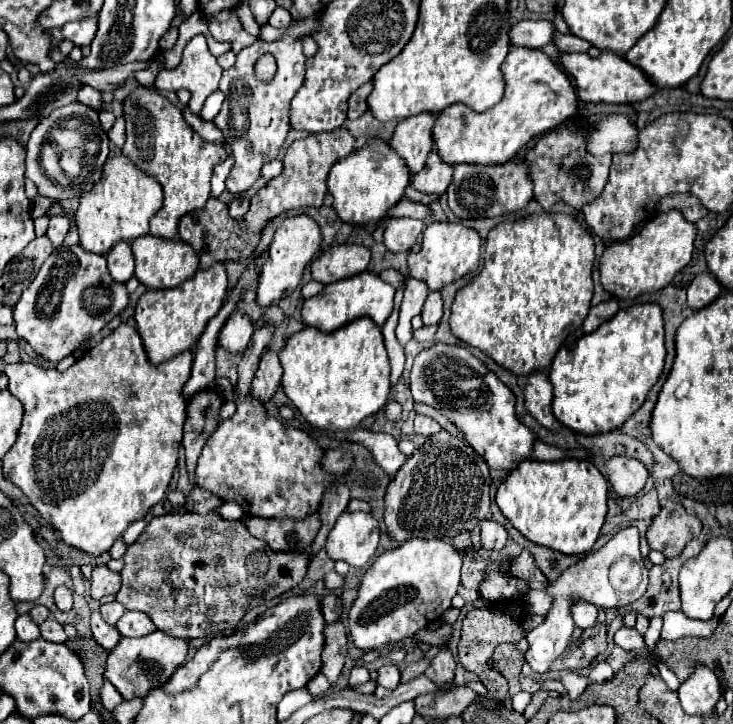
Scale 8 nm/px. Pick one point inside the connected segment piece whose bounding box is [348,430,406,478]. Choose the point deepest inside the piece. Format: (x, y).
(384, 450)

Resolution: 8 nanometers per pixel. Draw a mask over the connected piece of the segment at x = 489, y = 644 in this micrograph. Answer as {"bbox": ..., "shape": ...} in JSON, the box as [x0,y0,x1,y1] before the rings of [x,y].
{"bbox":[458,594,528,700],"shape":[[[520,594],[516,598],[508,598],[508,600],[500,600],[500,602],[486,600],[484,608],[472,608],[462,620],[458,660],[462,662],[462,666],[466,670],[474,672],[482,680],[482,684],[488,688],[490,698],[494,698],[494,700],[504,700],[508,696],[508,684],[504,682],[502,674],[498,674],[496,670],[490,670],[488,658],[492,656],[492,652],[498,644],[502,644],[502,642],[520,642],[522,638],[526,638],[526,630],[522,626],[526,616],[528,616],[526,594]]]}

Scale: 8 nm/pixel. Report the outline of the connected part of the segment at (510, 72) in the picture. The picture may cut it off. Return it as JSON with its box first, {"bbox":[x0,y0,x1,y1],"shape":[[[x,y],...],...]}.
{"bbox":[432,46,578,164],"shape":[[[514,46],[504,62],[506,92],[502,102],[486,112],[474,112],[466,104],[452,104],[440,112],[432,128],[434,146],[442,160],[450,164],[502,164],[518,154],[538,134],[556,128],[562,122],[576,118],[578,96],[570,76],[548,54],[536,48]]]}

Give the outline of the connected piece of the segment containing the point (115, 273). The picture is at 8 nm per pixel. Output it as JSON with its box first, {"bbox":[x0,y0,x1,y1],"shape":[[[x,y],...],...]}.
{"bbox":[106,240,134,282],"shape":[[[120,240],[118,244],[112,246],[106,254],[108,270],[116,282],[126,282],[134,274],[134,254],[130,250],[130,242]]]}

